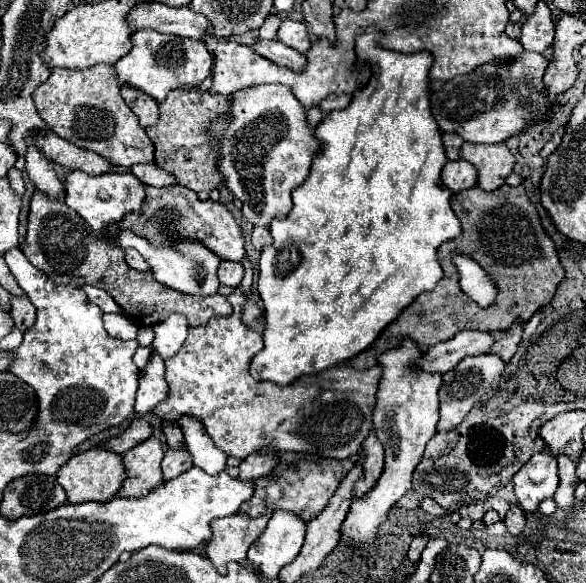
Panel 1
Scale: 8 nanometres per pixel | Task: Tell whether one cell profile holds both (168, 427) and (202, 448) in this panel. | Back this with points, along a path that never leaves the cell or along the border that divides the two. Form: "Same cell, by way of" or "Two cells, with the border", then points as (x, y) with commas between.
Two cells, with the border (179, 423), (181, 430), (184, 434), (185, 446)

